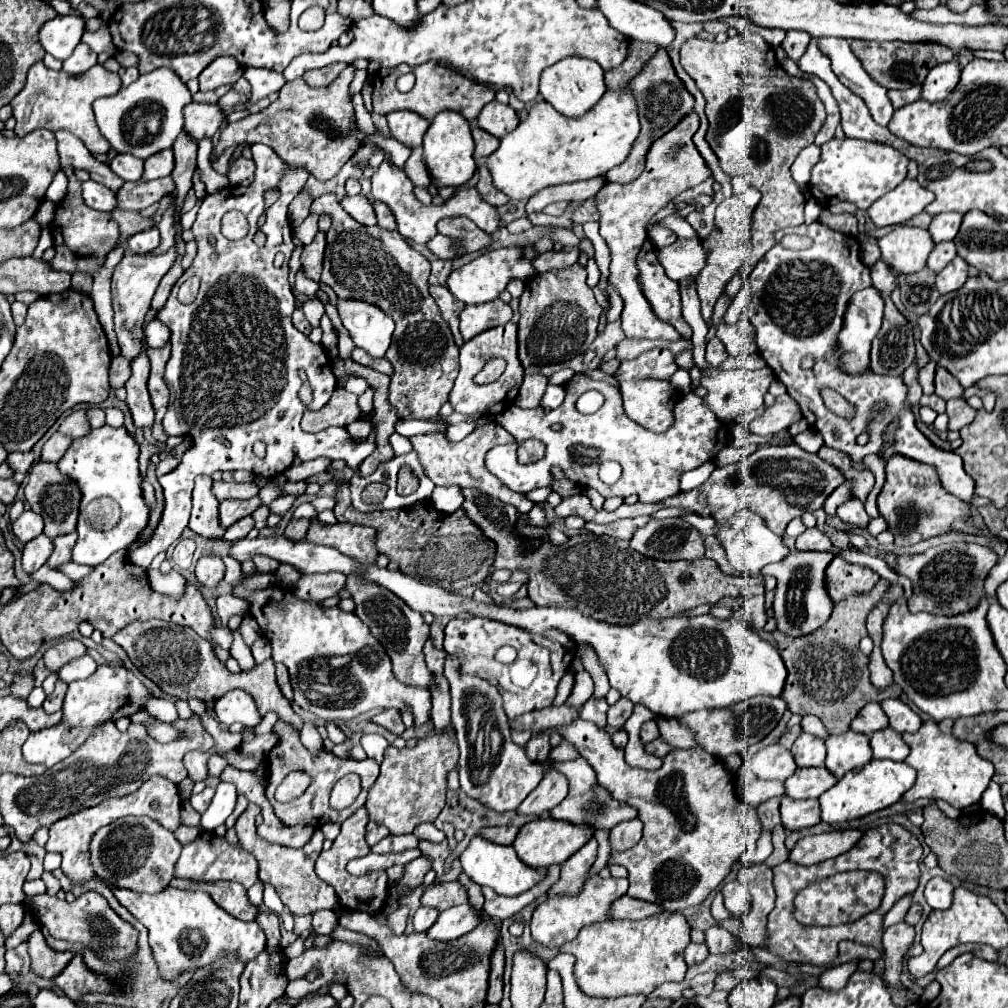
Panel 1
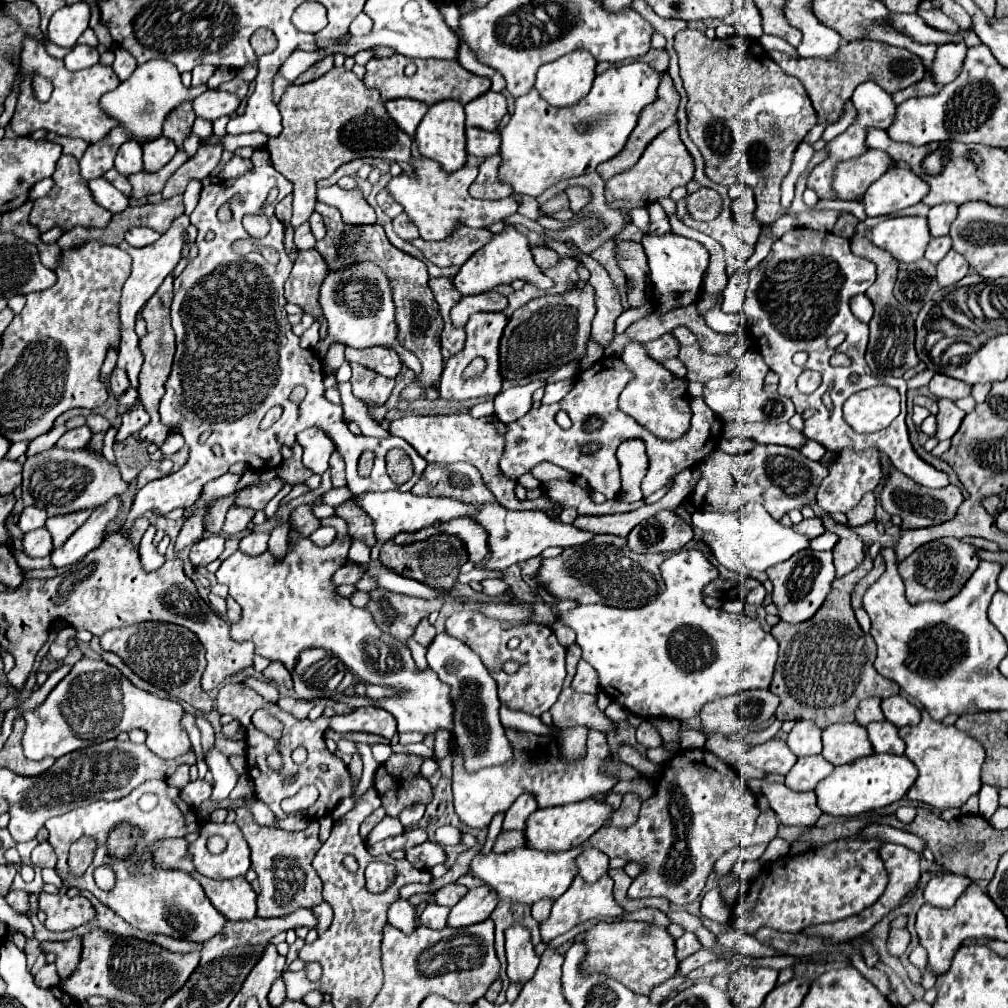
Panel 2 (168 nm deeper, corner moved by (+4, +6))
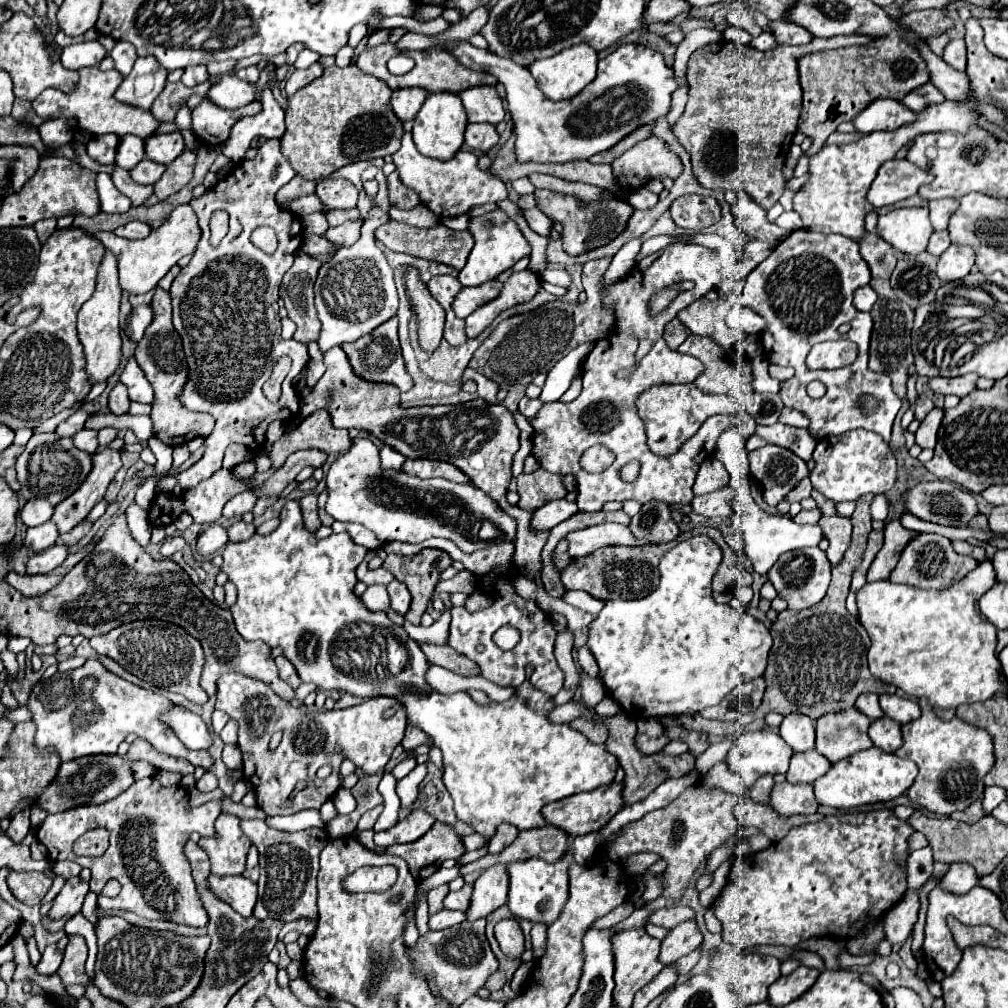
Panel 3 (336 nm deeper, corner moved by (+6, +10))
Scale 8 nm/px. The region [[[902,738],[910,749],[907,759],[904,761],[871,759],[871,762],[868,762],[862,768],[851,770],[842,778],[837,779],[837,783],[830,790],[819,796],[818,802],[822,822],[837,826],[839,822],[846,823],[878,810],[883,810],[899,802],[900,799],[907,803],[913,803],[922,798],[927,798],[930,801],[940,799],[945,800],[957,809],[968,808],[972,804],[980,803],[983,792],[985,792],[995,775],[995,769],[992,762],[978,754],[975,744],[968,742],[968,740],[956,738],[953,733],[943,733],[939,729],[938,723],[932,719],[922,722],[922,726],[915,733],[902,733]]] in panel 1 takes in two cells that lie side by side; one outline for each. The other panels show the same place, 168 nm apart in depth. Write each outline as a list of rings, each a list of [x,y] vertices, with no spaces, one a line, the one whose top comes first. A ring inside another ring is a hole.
[[[932,719],[922,722],[915,733],[902,733],[902,738],[910,749],[904,762],[916,771],[915,784],[903,794],[902,800],[913,803],[922,798],[930,801],[940,799],[957,809],[980,803],[983,792],[995,775],[995,769],[992,762],[978,754],[975,744],[956,738],[953,733],[943,733]]]
[[[871,759],[862,768],[851,770],[837,779],[837,783],[830,790],[819,796],[821,821],[837,826],[839,822],[846,823],[883,810],[899,802],[903,794],[914,786],[915,780],[915,769],[904,761]]]

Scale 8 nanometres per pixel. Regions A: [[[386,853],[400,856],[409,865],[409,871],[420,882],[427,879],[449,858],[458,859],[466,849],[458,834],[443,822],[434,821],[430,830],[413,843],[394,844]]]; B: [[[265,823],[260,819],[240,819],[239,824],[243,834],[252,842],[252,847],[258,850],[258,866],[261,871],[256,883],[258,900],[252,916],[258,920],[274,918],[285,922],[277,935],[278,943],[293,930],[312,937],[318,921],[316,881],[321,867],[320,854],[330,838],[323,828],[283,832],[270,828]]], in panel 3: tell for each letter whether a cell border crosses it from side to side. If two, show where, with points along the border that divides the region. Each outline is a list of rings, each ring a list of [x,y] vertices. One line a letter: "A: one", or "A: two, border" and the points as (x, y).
A: one
B: two, border (316, 919), (302, 916), (285, 922)

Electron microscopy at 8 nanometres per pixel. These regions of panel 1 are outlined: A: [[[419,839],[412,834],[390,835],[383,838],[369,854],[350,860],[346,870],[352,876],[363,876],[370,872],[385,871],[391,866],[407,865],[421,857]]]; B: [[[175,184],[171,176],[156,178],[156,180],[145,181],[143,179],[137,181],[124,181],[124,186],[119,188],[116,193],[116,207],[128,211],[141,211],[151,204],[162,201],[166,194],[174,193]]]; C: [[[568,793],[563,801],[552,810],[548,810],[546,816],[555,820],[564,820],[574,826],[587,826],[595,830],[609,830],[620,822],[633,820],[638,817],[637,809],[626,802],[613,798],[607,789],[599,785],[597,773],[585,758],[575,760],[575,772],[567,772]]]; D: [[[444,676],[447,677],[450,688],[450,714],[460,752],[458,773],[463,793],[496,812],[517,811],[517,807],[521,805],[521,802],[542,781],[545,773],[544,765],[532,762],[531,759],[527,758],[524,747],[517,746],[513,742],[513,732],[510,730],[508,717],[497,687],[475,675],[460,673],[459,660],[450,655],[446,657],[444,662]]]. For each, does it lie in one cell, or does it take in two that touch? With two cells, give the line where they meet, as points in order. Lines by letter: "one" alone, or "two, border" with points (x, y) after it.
A: two, border (418, 847), (391, 853), (370, 851)
B: one
C: one
D: one

